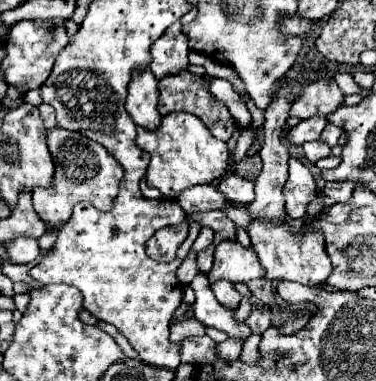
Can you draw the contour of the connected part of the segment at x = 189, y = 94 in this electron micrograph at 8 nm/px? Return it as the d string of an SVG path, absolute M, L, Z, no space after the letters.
M179 72L175 76L167 76L163 80L159 80L159 112L163 116L171 114L171 112L189 112L189 114L195 114L209 130L213 136L217 136L219 140L227 142L233 132L237 130L237 124L233 120L233 116L227 112L227 108L223 104L219 104L211 92L207 92L207 76L197 76L197 74L191 74L191 72Z

